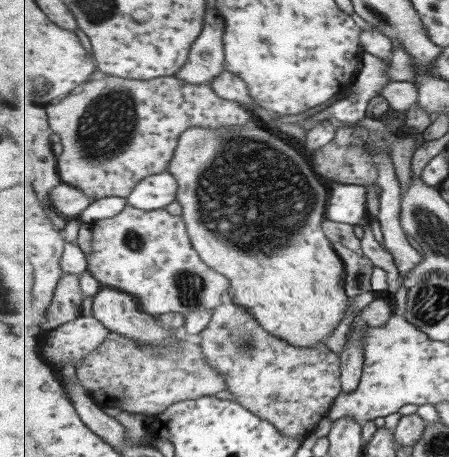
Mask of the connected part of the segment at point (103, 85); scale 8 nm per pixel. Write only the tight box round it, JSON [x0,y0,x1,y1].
[47,75,254,199]

